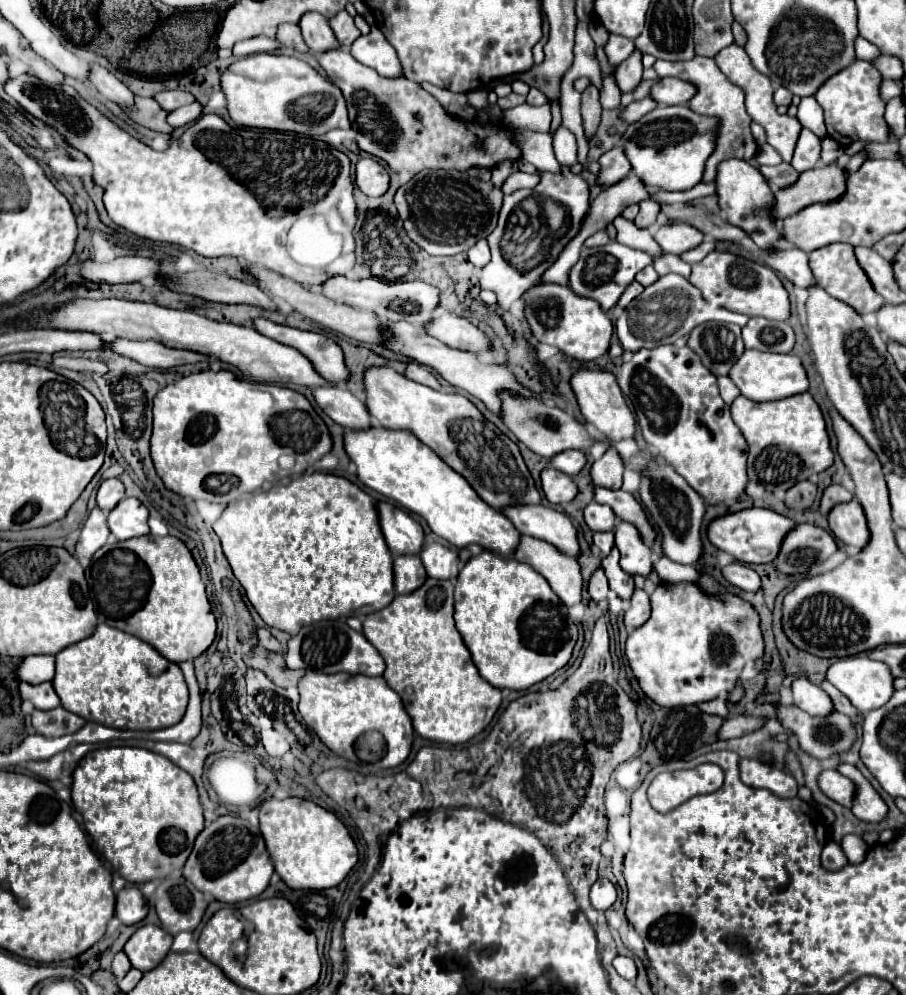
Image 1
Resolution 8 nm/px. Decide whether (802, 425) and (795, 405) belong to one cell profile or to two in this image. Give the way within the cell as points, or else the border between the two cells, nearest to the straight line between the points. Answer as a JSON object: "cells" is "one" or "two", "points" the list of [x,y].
{"cells":"one","points":[[801,414]]}

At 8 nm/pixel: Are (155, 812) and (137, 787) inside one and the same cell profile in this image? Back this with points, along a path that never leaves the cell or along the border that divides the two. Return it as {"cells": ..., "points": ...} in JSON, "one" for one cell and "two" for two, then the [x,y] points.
{"cells":"one","points":[[153,786],[139,782]]}

